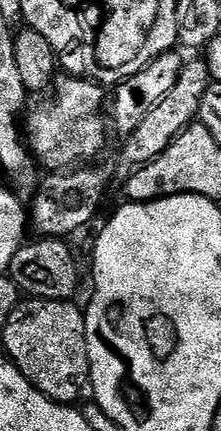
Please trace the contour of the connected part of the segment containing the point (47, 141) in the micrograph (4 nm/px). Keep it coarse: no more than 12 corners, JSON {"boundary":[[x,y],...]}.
{"boundary":[[62,77],[24,115],[35,159],[54,173],[106,147],[103,88]]}

